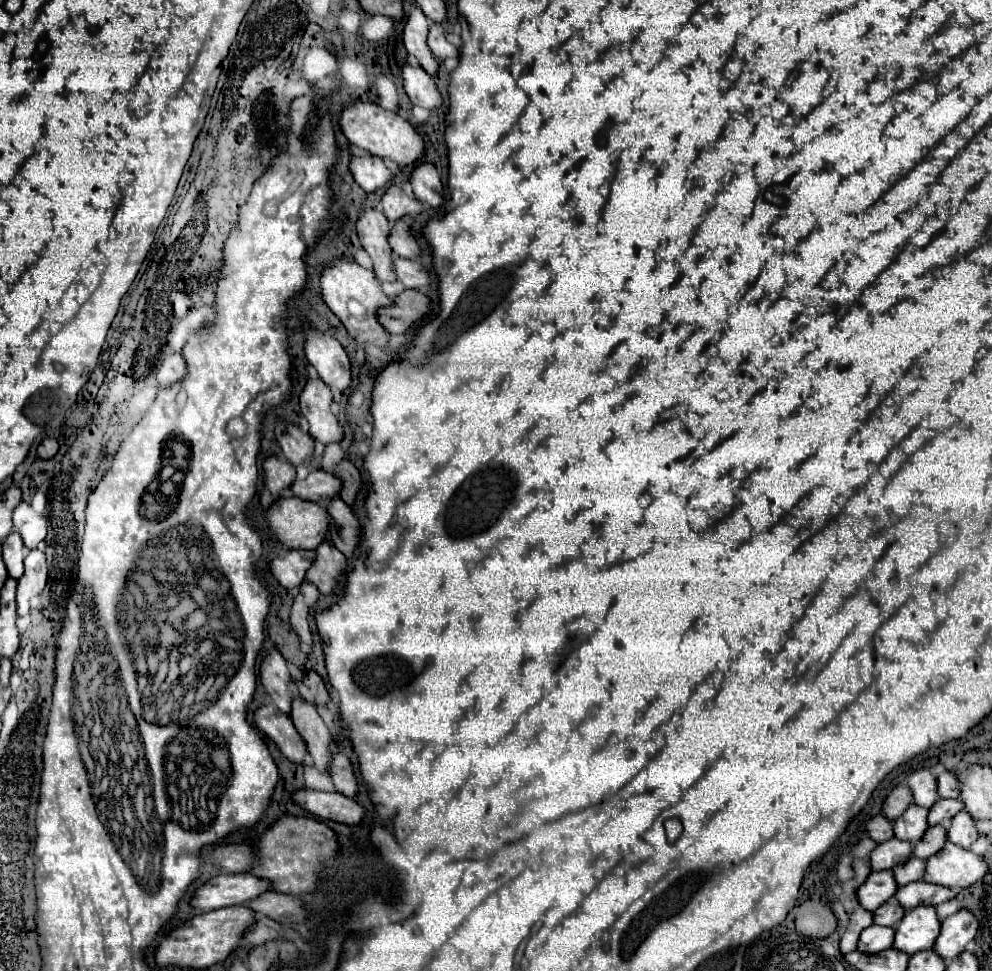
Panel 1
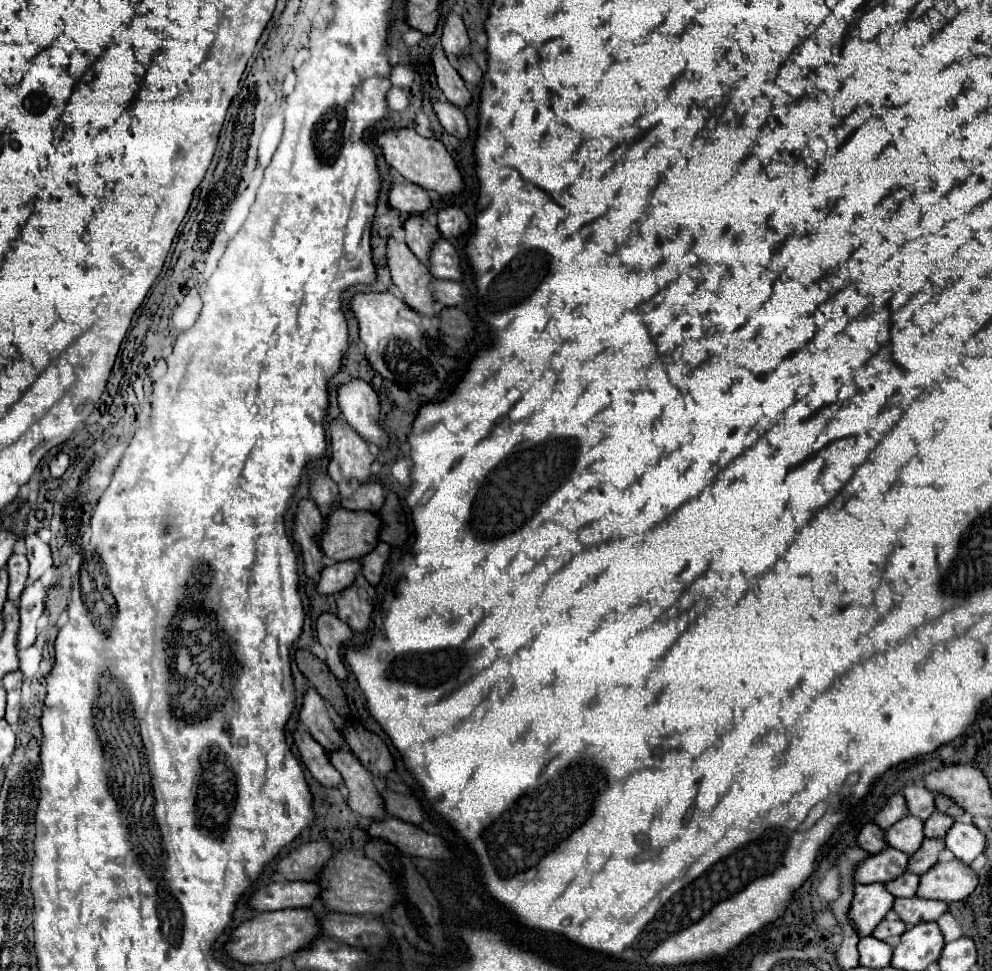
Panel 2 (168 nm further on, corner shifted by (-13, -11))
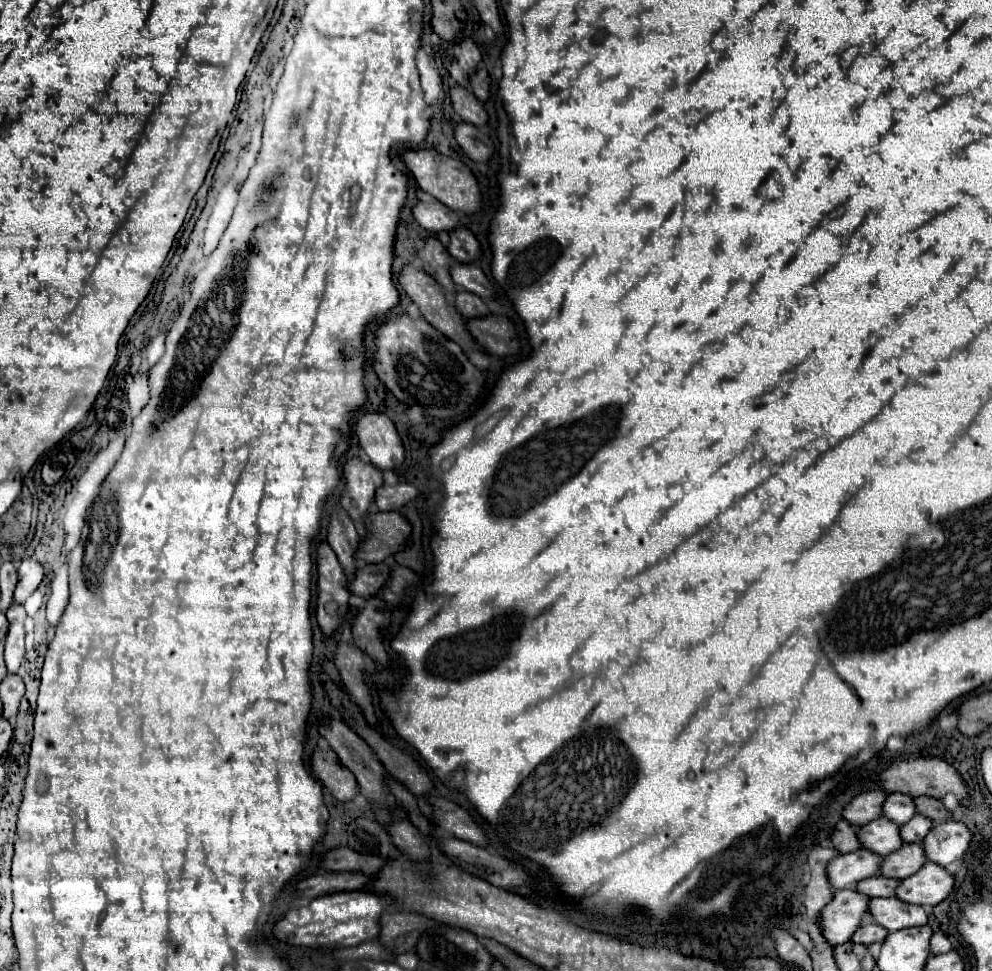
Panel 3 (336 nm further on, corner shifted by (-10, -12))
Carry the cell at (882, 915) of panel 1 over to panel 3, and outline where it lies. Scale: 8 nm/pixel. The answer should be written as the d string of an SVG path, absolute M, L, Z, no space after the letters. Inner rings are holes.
M865 916L859 928L855 930L851 942L867 946L867 944L873 944L873 942L883 941L885 936L887 936L887 930L881 928L872 916Z

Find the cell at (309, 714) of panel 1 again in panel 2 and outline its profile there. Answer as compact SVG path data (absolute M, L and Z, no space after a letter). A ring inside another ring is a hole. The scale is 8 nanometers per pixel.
M338 749L336 753L330 753L330 761L334 769L340 771L344 785L348 787L348 807L368 819L382 819L384 807L382 799L376 793L376 787L372 783L372 775L362 767L362 763L352 755L352 751Z

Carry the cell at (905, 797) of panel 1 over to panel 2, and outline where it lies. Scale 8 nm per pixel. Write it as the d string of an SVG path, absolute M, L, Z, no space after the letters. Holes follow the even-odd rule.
M896 793L888 799L888 803L884 805L884 809L876 815L876 823L886 831L890 829L896 821L904 819L908 815L908 805L904 801L904 795L902 793Z

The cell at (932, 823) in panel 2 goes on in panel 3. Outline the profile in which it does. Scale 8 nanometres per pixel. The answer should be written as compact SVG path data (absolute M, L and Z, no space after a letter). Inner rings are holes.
M915 814L909 822L905 822L905 824L901 826L901 838L903 838L903 842L907 842L907 844L911 844L911 842L921 842L921 840L927 836L929 828L931 828L929 818L925 818L925 816L921 816L921 814Z

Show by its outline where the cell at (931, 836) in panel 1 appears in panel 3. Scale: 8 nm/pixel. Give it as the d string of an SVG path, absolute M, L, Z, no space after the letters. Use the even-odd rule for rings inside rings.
M903 844L901 850L883 858L879 874L885 878L903 880L915 874L923 864L925 864L925 852L921 844Z

